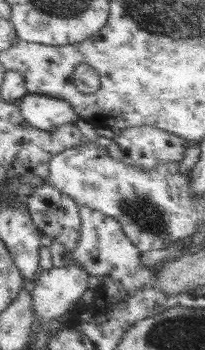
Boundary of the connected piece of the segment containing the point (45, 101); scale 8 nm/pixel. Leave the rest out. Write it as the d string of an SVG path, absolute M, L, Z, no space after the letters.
M28 92L17 104L23 114L23 119L45 131L53 131L56 127L69 123L74 124L80 119L69 102L47 95Z

